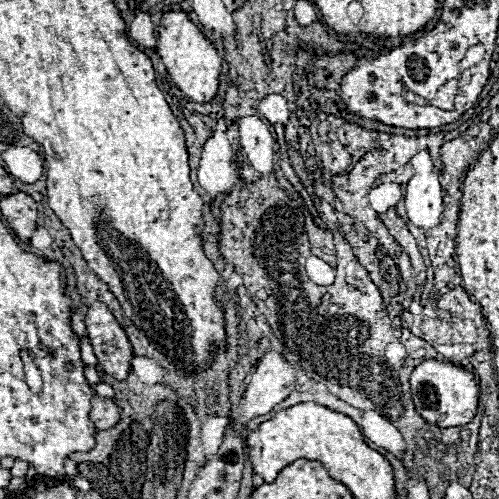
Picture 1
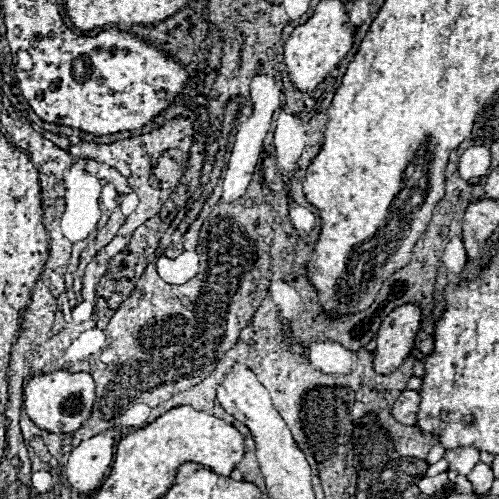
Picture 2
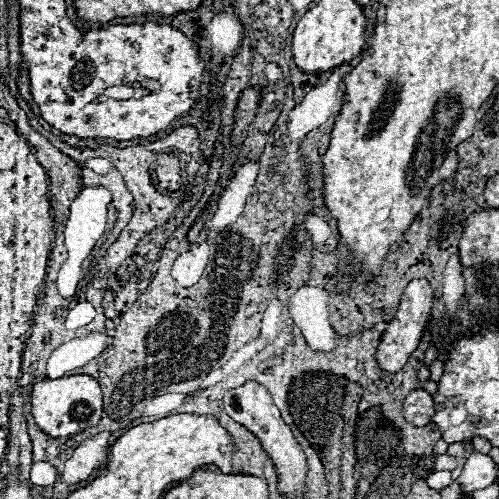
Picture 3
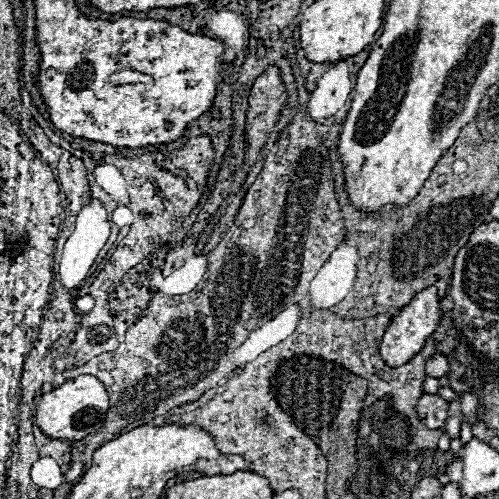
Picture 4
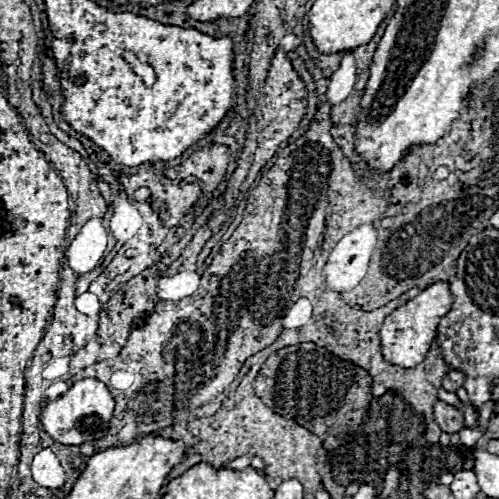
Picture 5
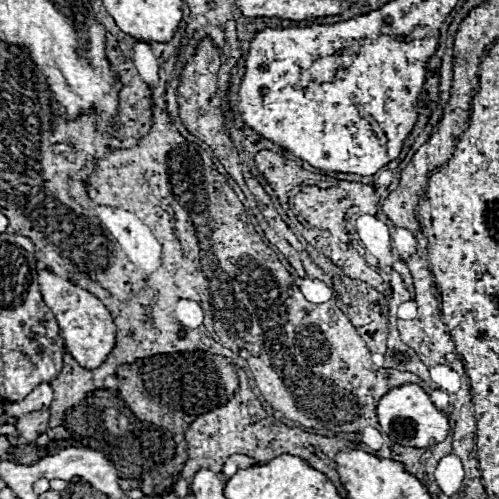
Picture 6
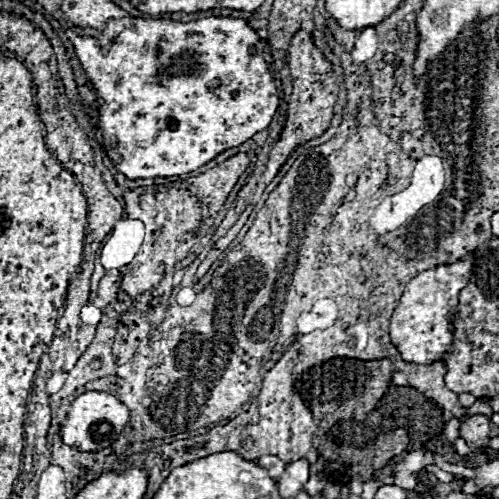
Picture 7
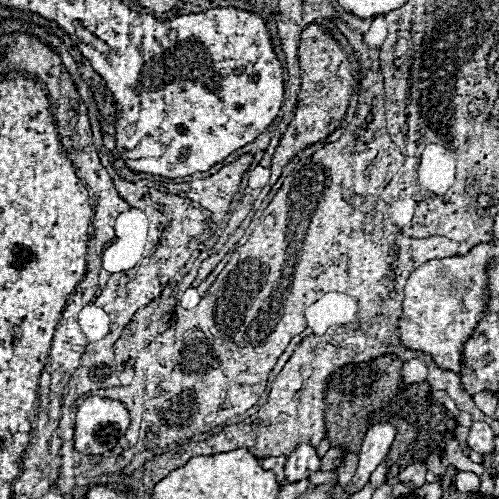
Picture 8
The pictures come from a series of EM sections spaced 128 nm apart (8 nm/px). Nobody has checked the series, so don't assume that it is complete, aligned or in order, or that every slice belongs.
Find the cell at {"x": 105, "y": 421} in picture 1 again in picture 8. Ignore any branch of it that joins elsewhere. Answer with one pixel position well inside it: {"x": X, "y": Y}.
{"x": 481, "y": 438}

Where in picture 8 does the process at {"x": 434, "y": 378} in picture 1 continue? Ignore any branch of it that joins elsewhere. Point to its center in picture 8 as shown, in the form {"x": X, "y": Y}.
{"x": 100, "y": 424}

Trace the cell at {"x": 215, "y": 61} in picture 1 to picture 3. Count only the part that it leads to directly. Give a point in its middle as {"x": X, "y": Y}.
{"x": 332, "y": 33}

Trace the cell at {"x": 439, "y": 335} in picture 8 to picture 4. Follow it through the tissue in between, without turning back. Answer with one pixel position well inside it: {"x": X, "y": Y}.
{"x": 405, "y": 337}

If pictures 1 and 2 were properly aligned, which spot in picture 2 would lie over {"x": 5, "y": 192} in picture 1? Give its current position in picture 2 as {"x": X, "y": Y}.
{"x": 493, "y": 192}

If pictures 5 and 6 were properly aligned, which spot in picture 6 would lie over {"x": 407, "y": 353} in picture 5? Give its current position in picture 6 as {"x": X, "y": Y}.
{"x": 91, "y": 353}

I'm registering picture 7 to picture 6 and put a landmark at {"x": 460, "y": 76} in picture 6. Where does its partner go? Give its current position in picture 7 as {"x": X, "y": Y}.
{"x": 38, "y": 76}

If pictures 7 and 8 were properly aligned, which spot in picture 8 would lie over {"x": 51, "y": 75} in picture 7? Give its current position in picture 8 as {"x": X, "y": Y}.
{"x": 51, "y": 75}

